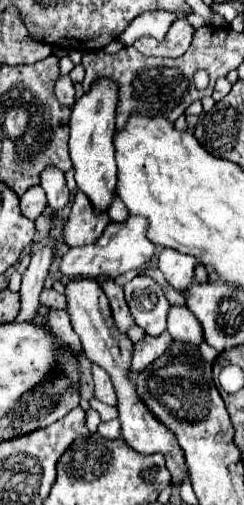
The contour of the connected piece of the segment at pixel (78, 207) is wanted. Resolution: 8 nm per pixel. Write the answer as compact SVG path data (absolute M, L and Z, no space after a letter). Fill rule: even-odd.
M78 192L70 208L68 222L64 224L64 242L72 248L94 244L108 226L108 222L108 212L96 214L94 208L90 208L90 200L86 200L86 194Z

